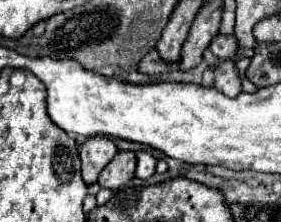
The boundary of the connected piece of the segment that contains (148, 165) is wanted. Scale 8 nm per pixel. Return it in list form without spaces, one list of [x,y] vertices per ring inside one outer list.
[[[138,152],[136,154],[136,176],[146,180],[154,174],[154,170],[156,170],[156,158],[148,152]]]

